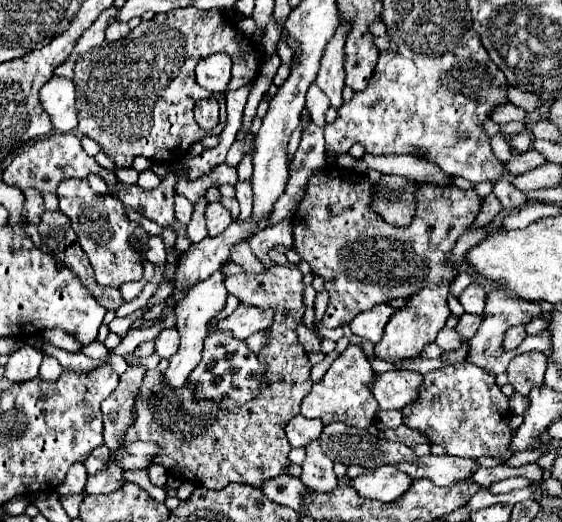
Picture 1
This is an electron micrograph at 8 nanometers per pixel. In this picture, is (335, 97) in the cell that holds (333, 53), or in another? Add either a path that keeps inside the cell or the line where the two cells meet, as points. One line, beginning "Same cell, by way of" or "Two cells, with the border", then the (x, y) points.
Same cell, by way of (331, 81)

